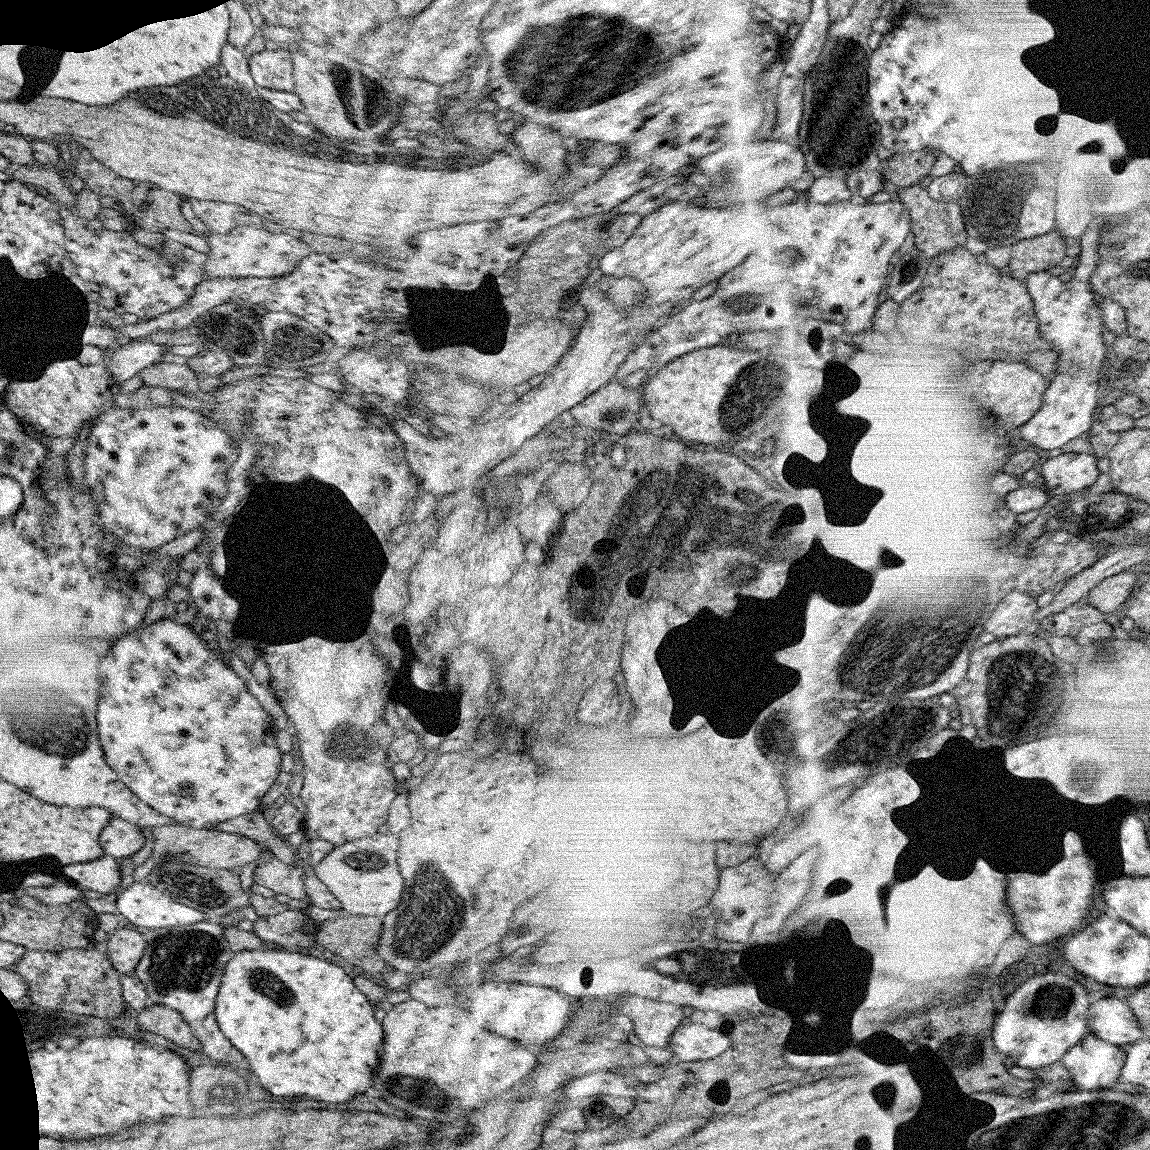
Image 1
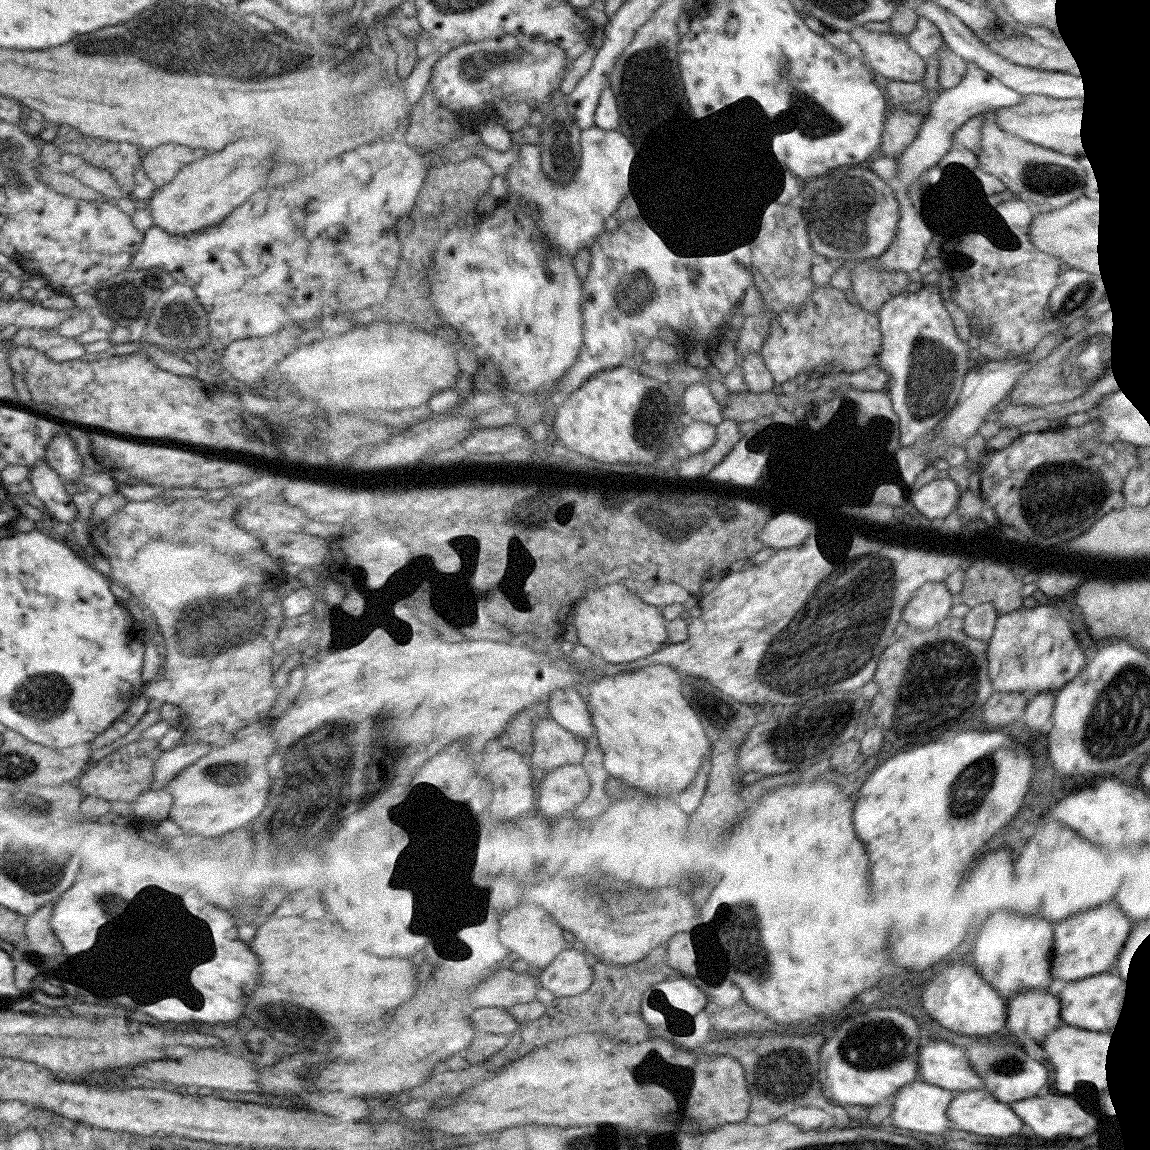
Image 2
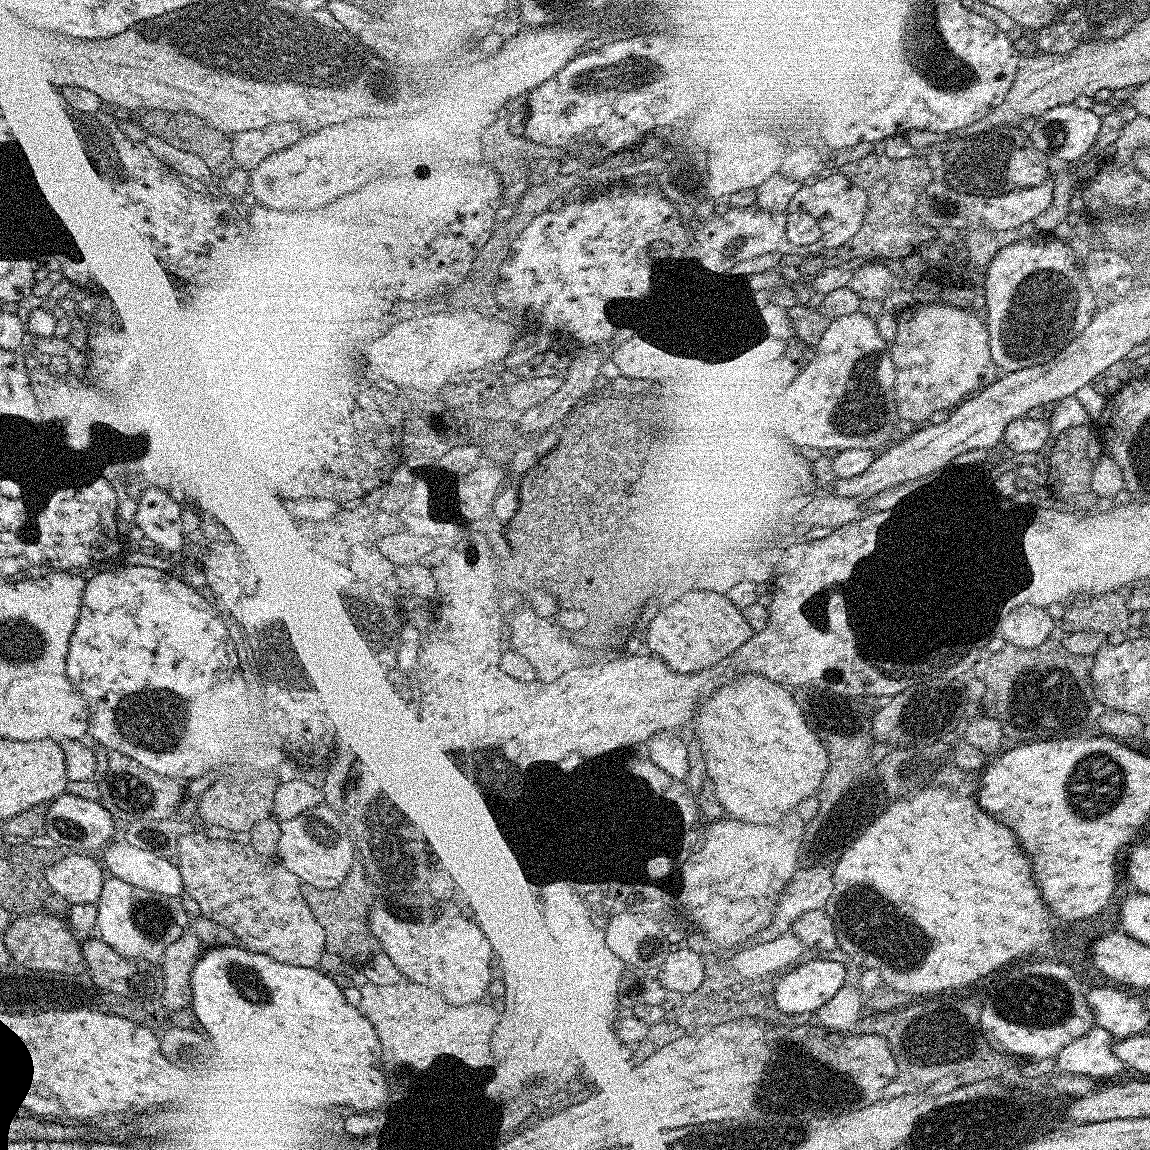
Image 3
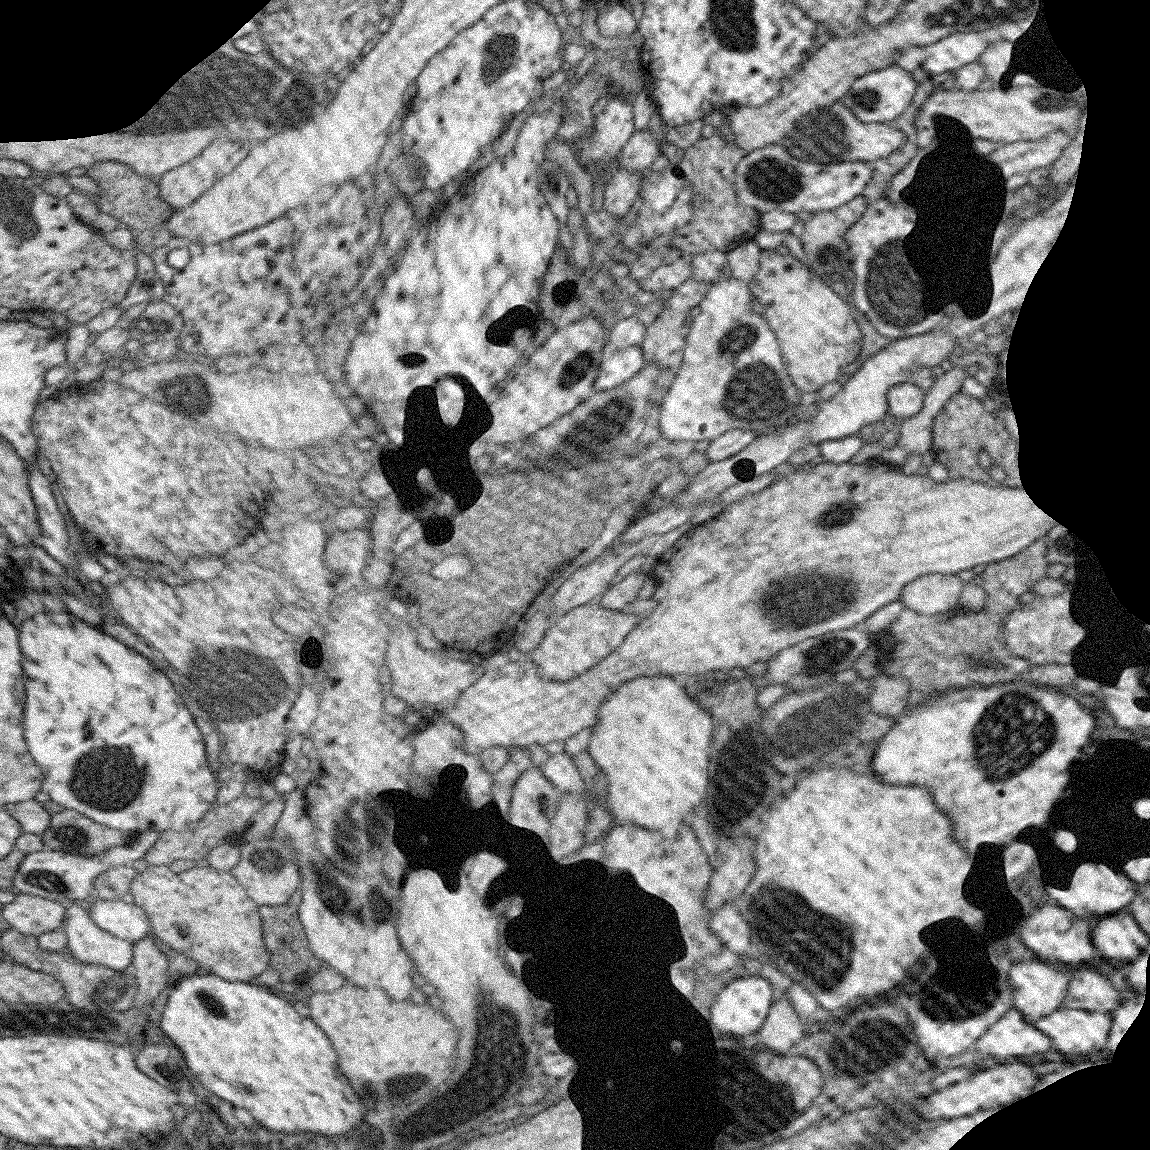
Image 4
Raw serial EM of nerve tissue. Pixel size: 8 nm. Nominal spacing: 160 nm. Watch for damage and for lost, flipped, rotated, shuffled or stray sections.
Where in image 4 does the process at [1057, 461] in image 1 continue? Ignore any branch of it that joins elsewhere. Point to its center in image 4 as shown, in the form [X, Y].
[907, 400]

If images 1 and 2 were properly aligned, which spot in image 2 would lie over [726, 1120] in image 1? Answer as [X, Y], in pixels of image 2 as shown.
[583, 1058]

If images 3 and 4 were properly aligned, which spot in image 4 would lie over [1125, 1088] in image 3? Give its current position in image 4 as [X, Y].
[1033, 1062]

